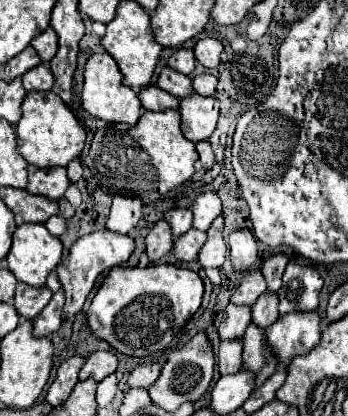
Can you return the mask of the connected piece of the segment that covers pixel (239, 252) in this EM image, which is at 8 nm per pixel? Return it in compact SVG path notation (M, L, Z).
M239 229L229 233L229 255L233 269L239 273L247 273L257 267L257 241L249 229Z

